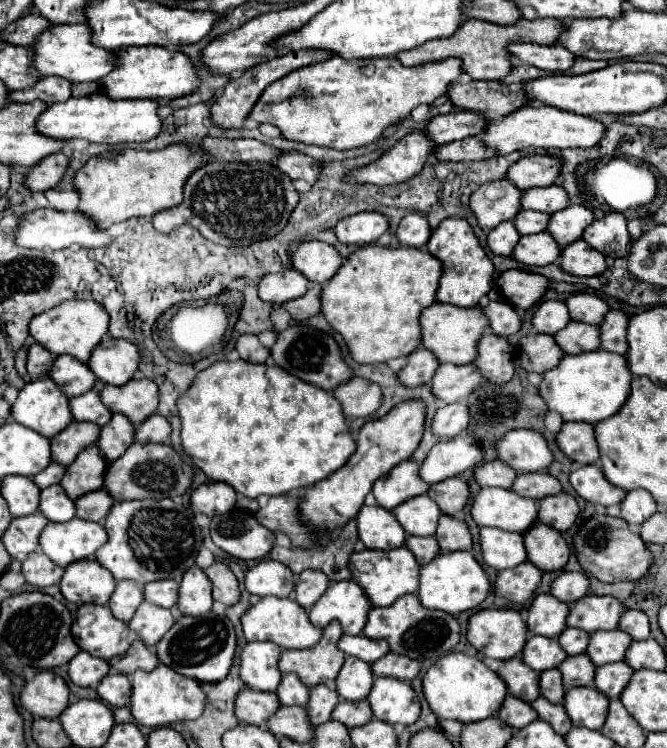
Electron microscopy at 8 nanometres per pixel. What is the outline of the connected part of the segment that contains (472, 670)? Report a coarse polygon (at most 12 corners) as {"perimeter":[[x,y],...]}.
{"perimeter":[[447,653],[423,693],[437,717],[497,715],[507,685],[479,657]]}

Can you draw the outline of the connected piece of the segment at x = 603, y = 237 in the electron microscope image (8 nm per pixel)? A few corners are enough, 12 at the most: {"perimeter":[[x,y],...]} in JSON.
{"perimeter":[[609,213],[585,229],[593,249],[609,259],[627,255],[631,233],[623,213]]}

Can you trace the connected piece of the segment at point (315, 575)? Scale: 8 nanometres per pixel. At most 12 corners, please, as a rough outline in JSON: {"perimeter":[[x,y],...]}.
{"perimeter":[[321,571],[297,577],[295,601],[311,609],[329,587]]}

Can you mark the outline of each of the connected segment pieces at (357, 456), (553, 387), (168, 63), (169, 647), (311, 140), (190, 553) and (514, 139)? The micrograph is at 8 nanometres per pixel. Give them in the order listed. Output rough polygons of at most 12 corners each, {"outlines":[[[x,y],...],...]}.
{"outlines":[[[423,401],[365,423],[357,451],[305,491],[301,519],[331,531],[353,519],[373,483],[413,455]],[[565,355],[539,393],[565,421],[595,425],[627,401],[623,355]],[[173,47],[117,49],[115,69],[71,97],[175,99],[199,87]],[[225,615],[179,617],[157,657],[199,683],[223,681],[237,635]],[[333,57],[269,85],[249,119],[353,149],[447,93],[453,57]],[[173,499],[115,503],[97,561],[117,581],[181,579],[203,535]],[[547,105],[487,123],[497,155],[525,147],[593,147],[605,125]]]}

